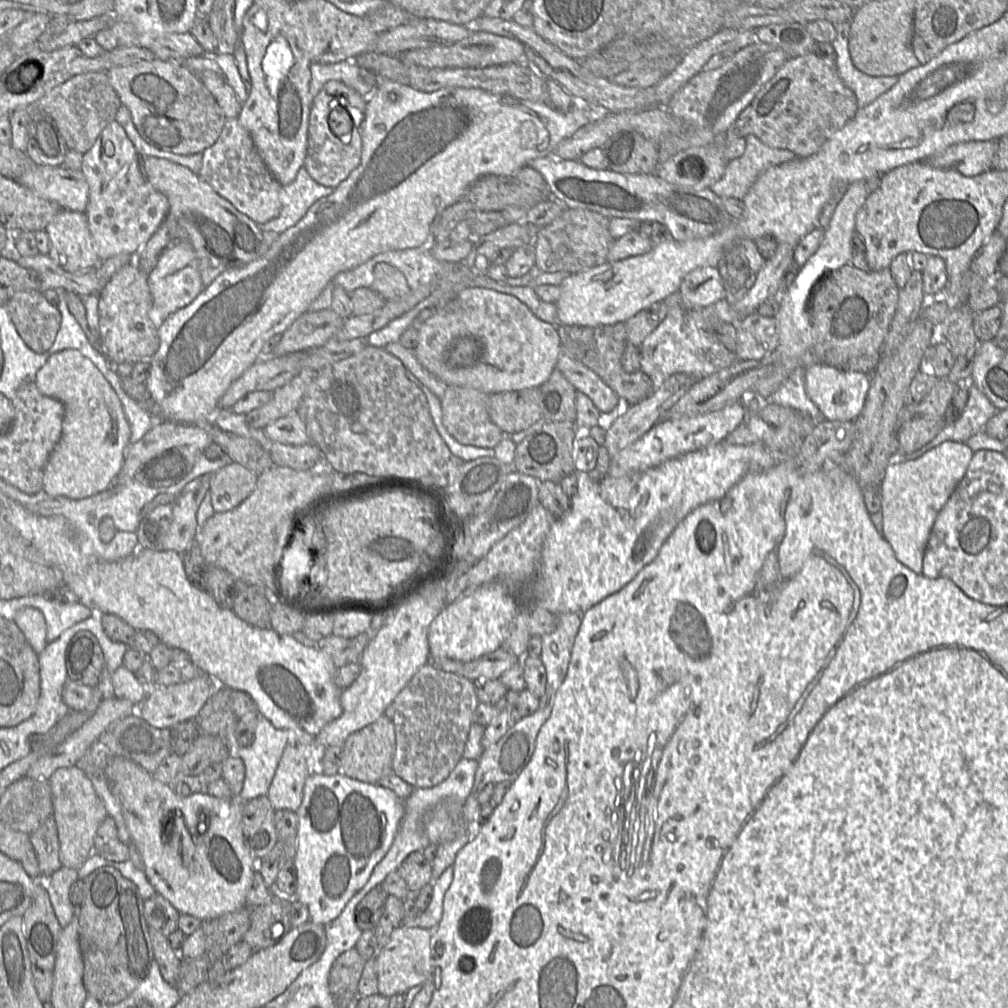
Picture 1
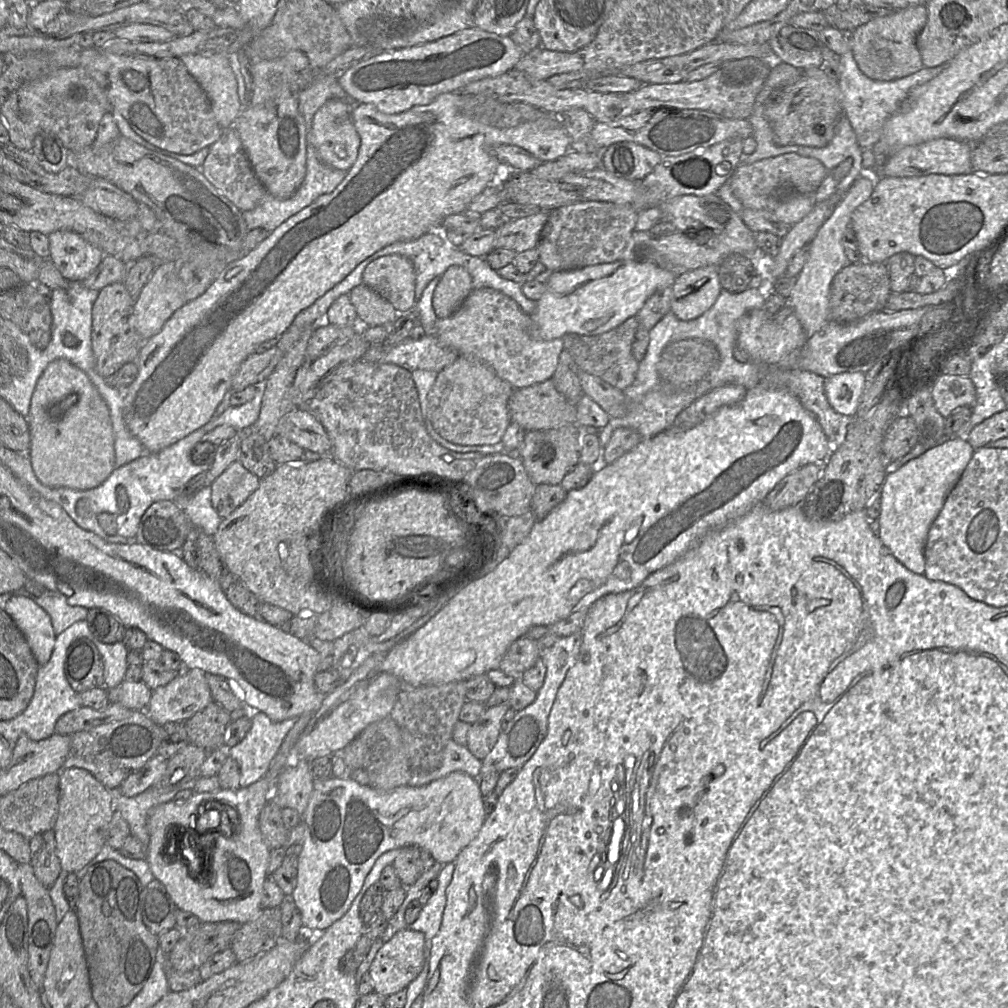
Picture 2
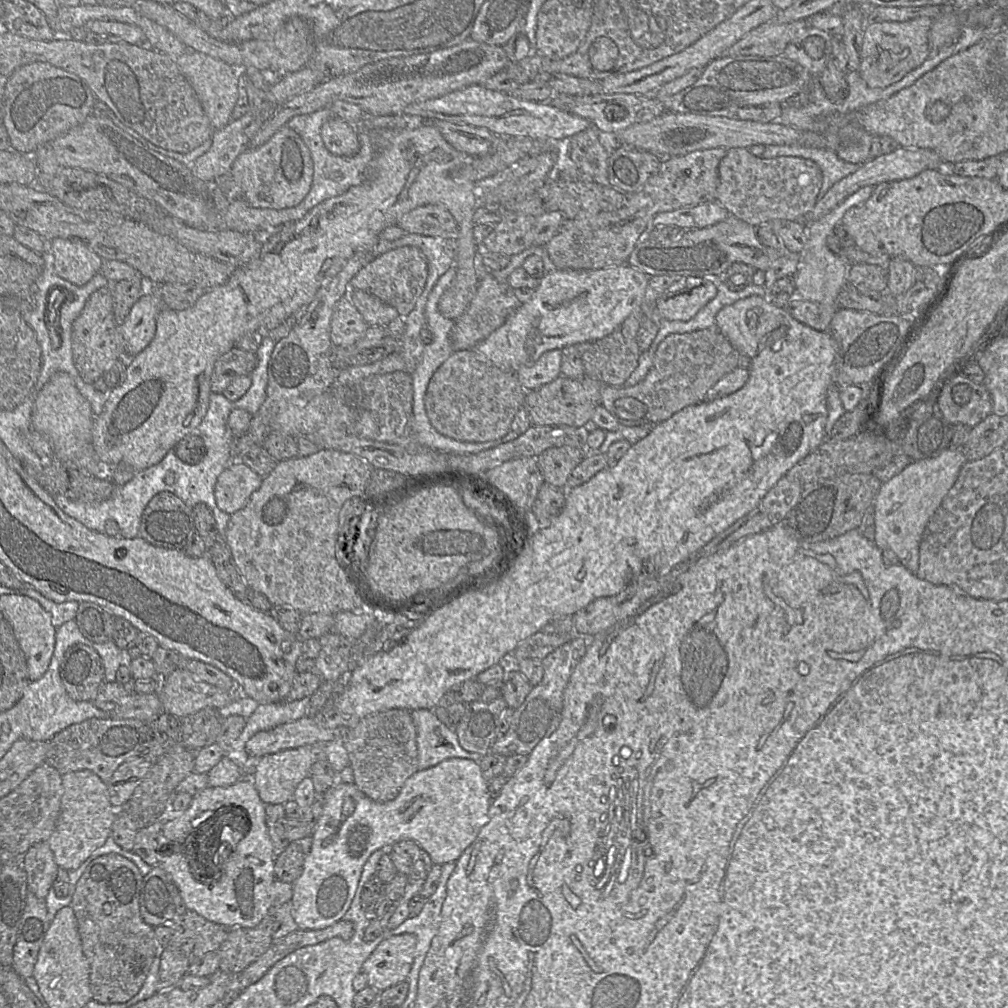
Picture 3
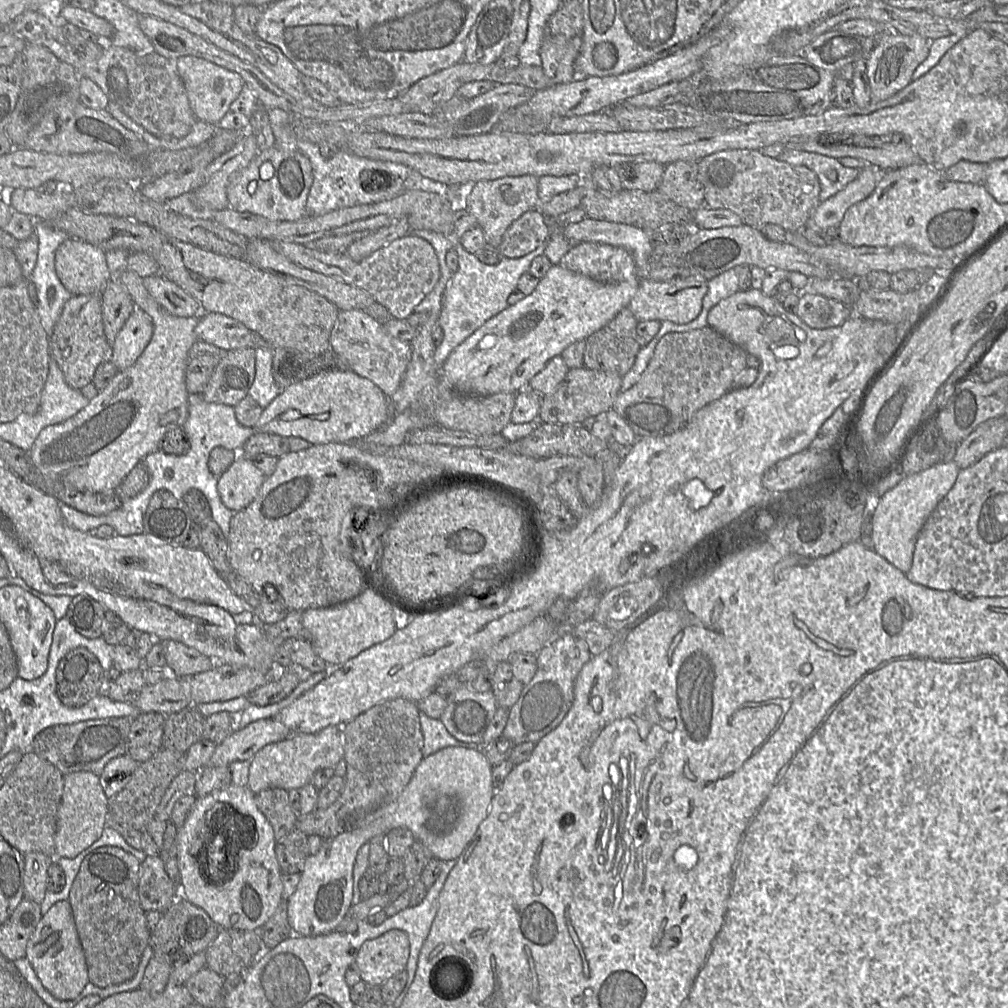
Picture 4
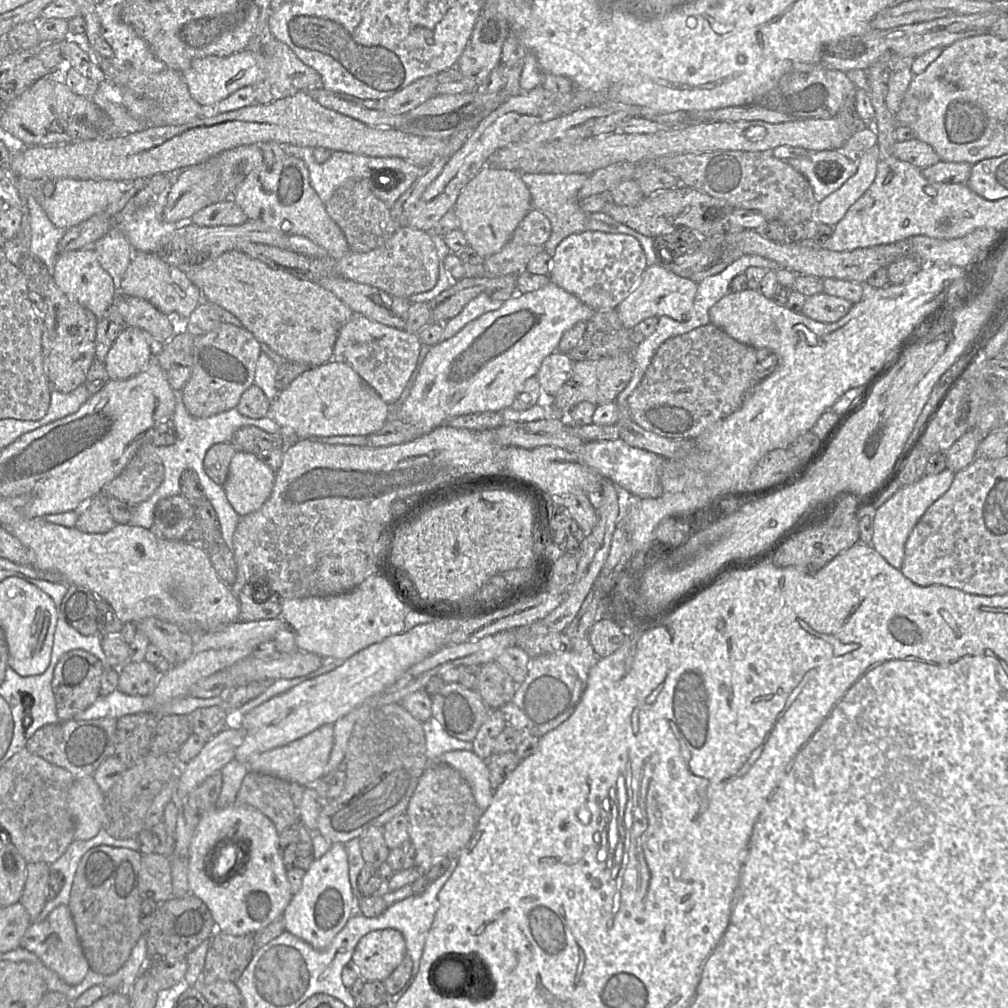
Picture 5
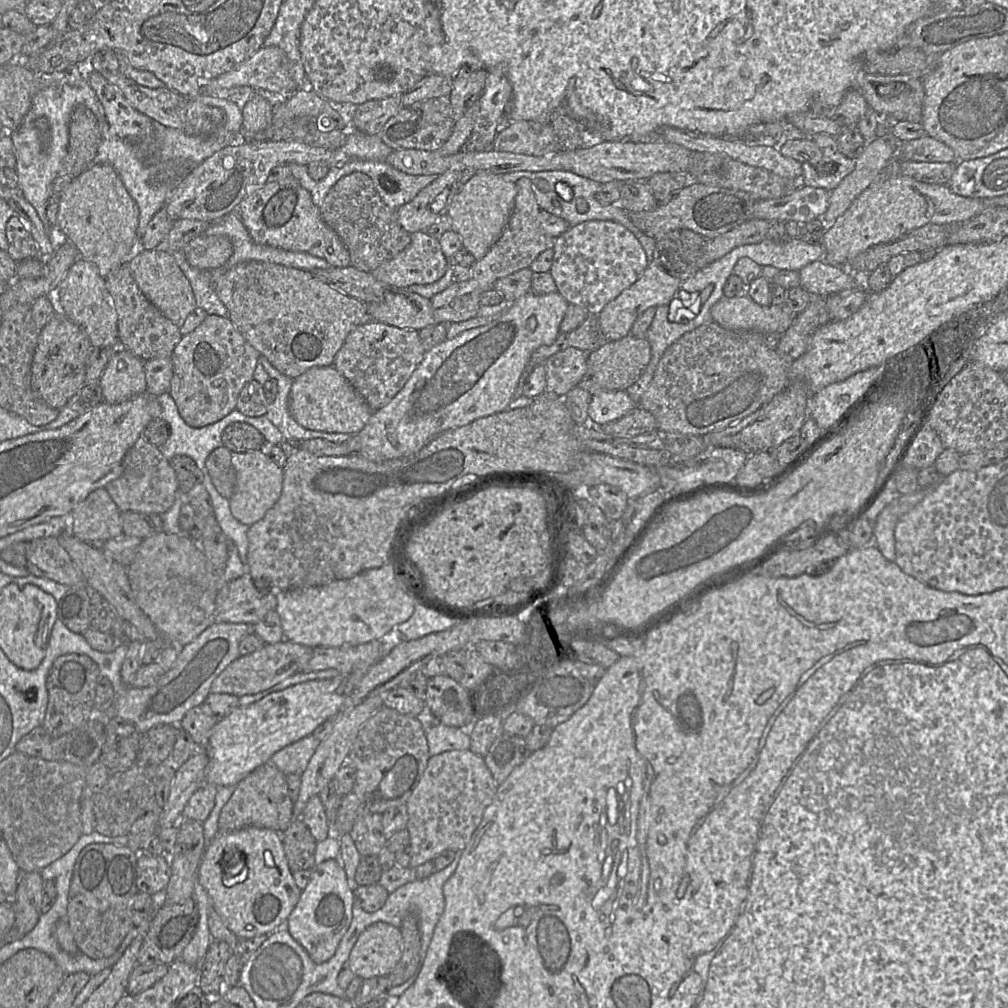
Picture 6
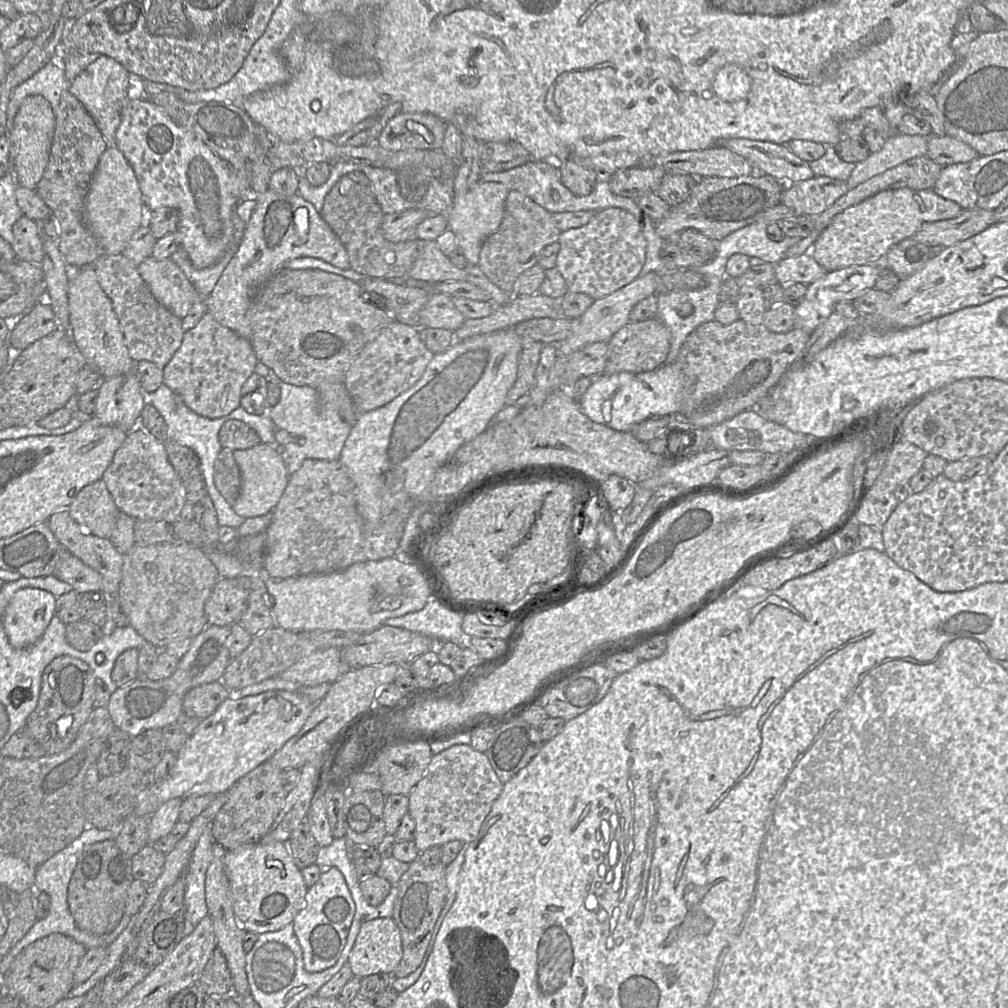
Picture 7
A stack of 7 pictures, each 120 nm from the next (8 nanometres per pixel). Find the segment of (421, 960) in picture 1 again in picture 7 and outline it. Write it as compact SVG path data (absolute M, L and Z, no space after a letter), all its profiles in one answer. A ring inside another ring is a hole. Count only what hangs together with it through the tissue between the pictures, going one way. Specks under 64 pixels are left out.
M391 917L363 923L348 957L353 976L392 974L402 959L399 928Z

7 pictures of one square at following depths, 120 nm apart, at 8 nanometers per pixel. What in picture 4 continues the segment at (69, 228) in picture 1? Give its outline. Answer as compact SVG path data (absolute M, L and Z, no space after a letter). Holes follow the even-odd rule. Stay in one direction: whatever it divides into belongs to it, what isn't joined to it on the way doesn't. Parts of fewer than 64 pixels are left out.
M69 238L58 247L54 264L57 277L73 296L101 295L111 281L106 252L78 239Z

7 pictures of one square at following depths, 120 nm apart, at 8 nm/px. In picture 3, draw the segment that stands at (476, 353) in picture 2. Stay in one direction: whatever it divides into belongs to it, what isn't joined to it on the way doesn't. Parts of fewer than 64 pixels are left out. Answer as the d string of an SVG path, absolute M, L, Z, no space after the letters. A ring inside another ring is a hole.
M554 349L543 353L530 366L522 366L515 375L526 391L536 390L561 375L562 349Z

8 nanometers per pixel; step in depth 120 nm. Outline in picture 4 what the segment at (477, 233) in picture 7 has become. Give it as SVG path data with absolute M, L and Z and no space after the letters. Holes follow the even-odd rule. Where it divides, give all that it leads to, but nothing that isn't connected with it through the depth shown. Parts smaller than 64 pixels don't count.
M523 175L476 182L466 191L463 201L456 207L464 207L476 218L477 226L484 232L486 246L497 250L509 226L524 213L538 206L538 178Z

